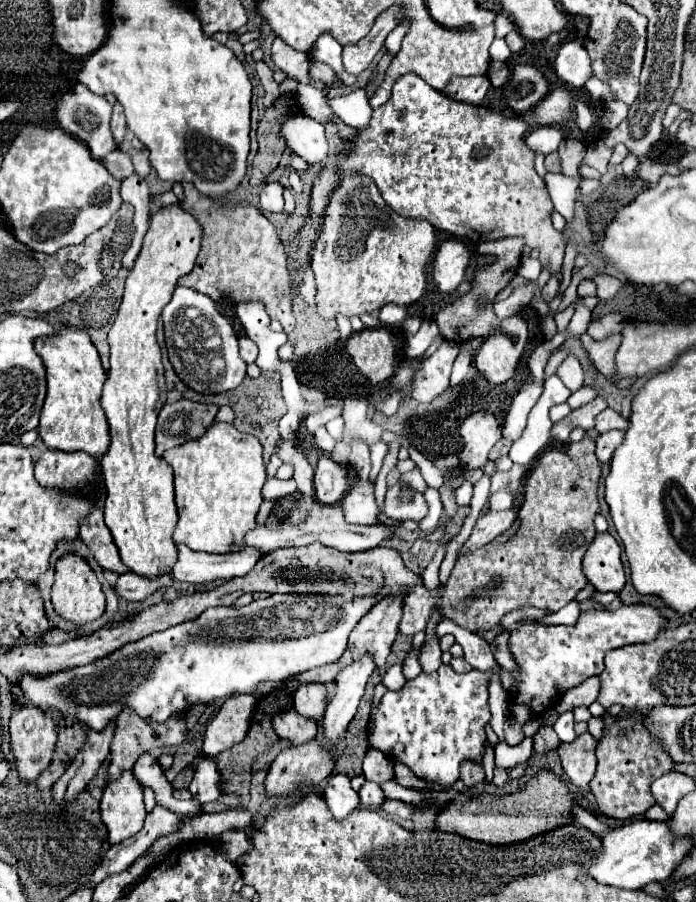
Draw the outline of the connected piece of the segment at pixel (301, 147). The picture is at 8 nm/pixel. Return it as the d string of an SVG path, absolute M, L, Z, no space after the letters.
M304 112L290 114L282 124L282 136L290 150L304 158L310 166L322 164L328 156L328 142L324 138L324 126Z

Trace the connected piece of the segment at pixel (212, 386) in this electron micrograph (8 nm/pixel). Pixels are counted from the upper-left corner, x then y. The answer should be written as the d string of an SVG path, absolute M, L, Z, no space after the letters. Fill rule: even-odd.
M178 286L162 310L162 320L170 364L188 388L198 394L222 394L242 384L246 362L238 356L238 336L232 324L216 310L214 300L196 290Z

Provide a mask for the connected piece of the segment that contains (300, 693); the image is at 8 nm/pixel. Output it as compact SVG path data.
M304 684L294 692L294 708L306 718L322 720L326 708L326 688L324 684Z

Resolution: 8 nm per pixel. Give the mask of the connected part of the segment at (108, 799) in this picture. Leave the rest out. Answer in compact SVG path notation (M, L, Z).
M126 772L122 778L106 784L100 802L100 814L108 828L110 844L118 844L142 828L146 818L144 788L132 772Z

